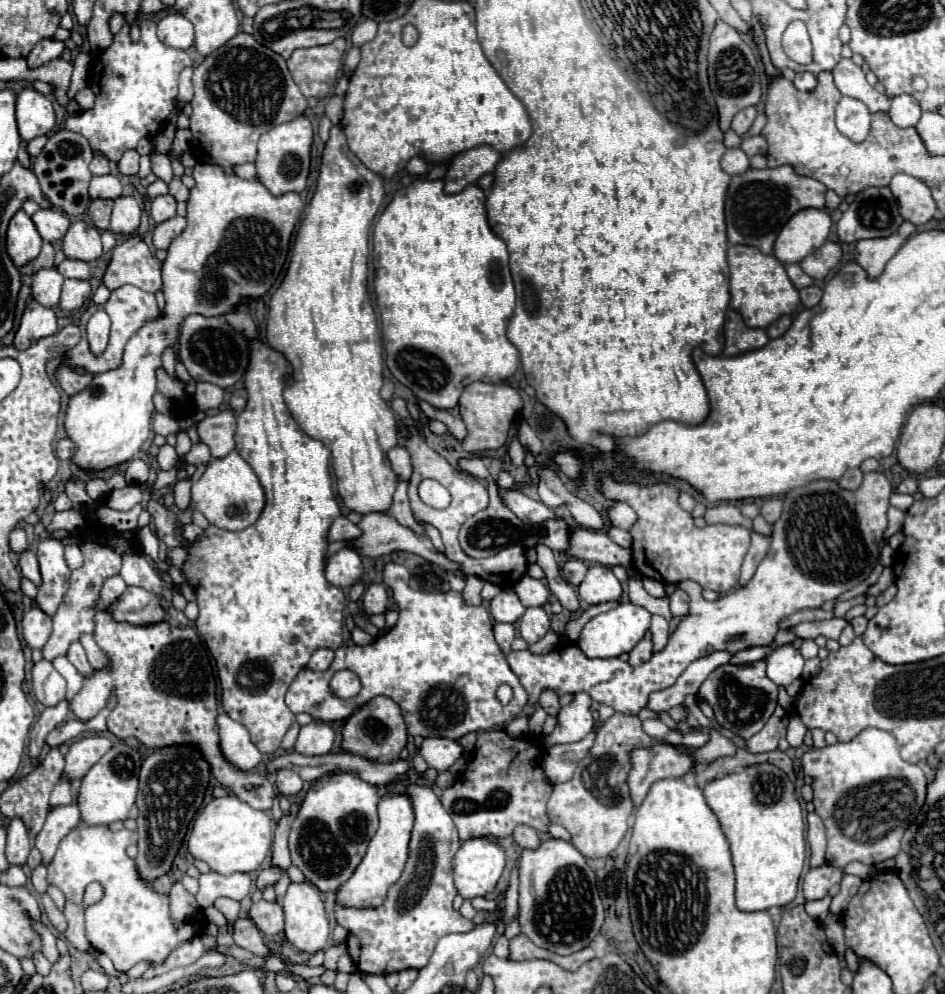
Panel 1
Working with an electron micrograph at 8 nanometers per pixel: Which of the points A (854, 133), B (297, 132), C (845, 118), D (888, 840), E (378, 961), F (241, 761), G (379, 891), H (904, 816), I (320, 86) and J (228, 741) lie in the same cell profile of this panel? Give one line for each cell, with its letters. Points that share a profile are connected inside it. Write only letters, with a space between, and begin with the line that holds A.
A C
B
D H
E
F J
G
I

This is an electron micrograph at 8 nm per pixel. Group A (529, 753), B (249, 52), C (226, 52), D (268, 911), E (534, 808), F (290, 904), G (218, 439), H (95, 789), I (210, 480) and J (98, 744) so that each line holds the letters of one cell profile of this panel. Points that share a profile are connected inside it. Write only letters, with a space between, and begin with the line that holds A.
A E
B C
D
F
G
H
I
J

